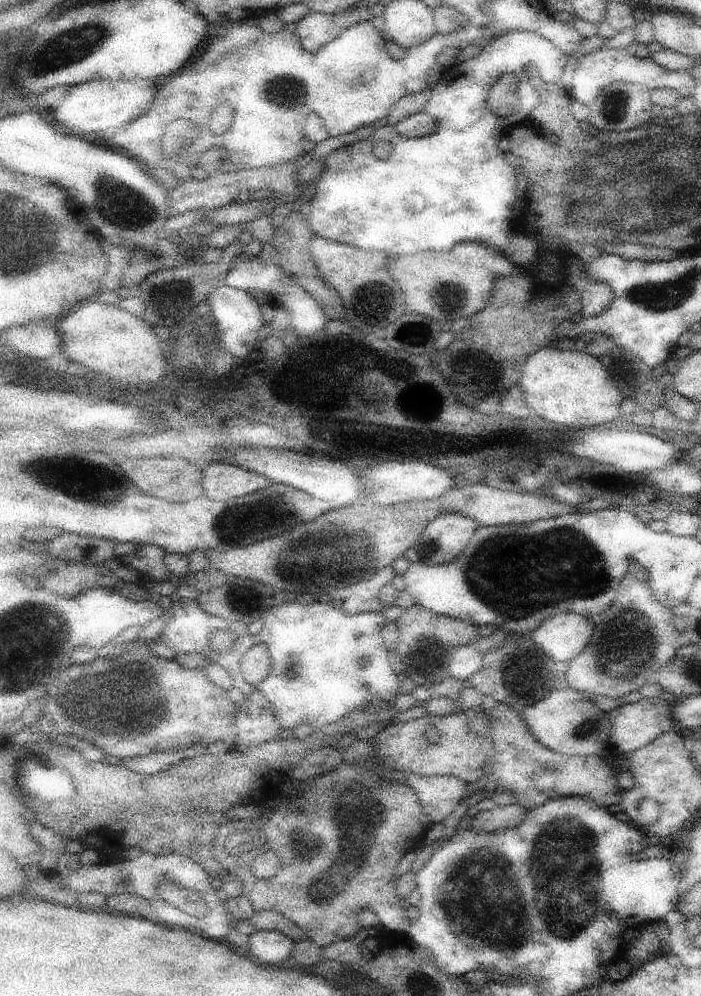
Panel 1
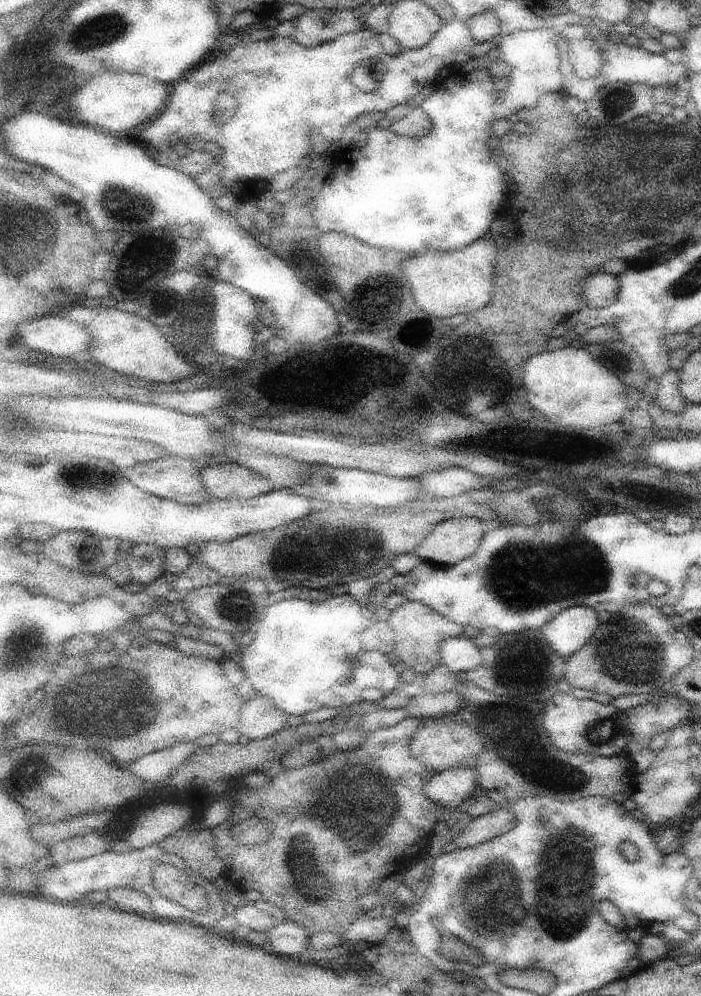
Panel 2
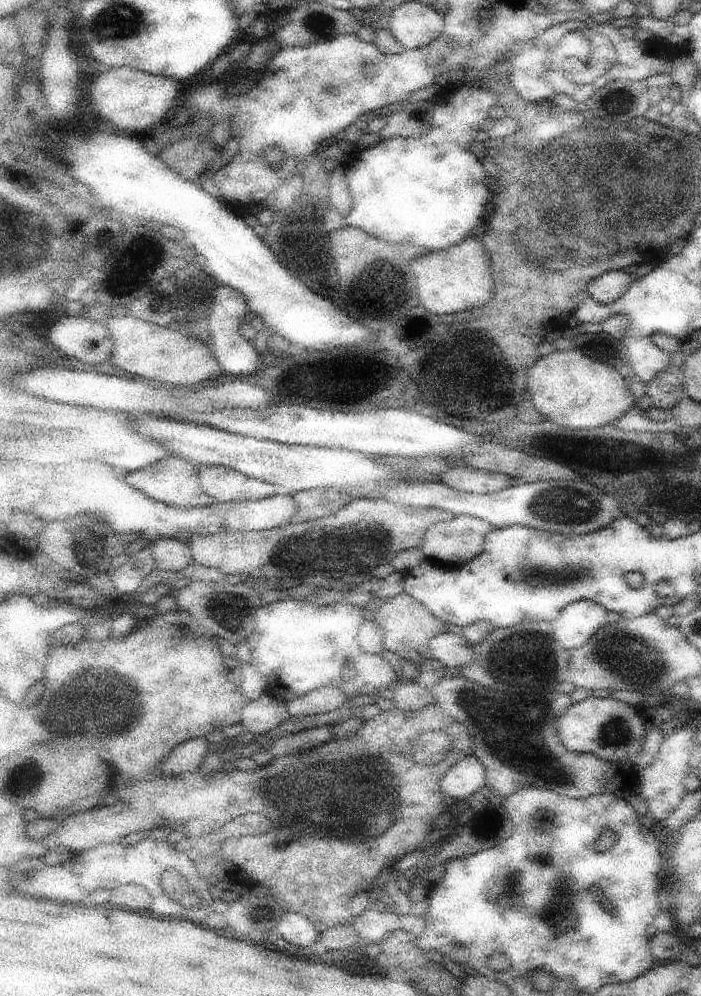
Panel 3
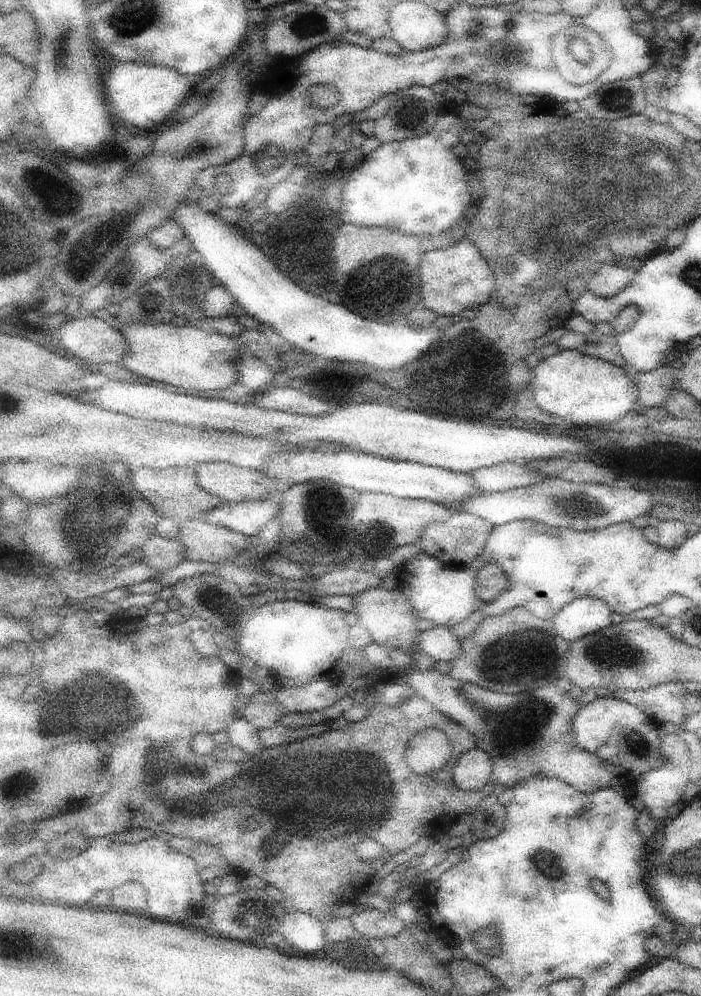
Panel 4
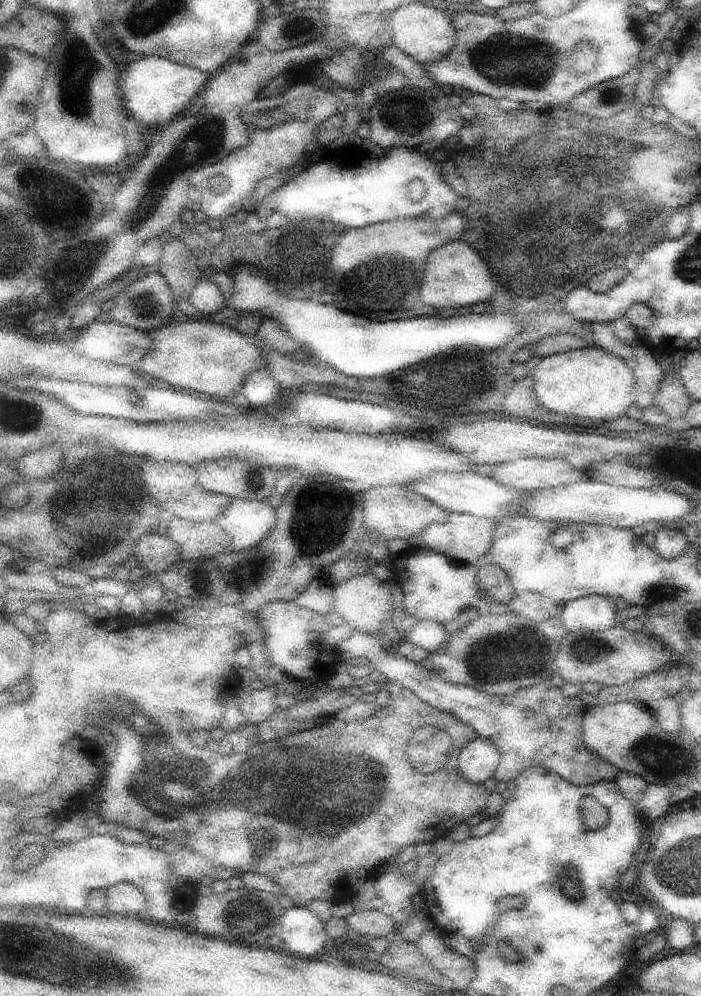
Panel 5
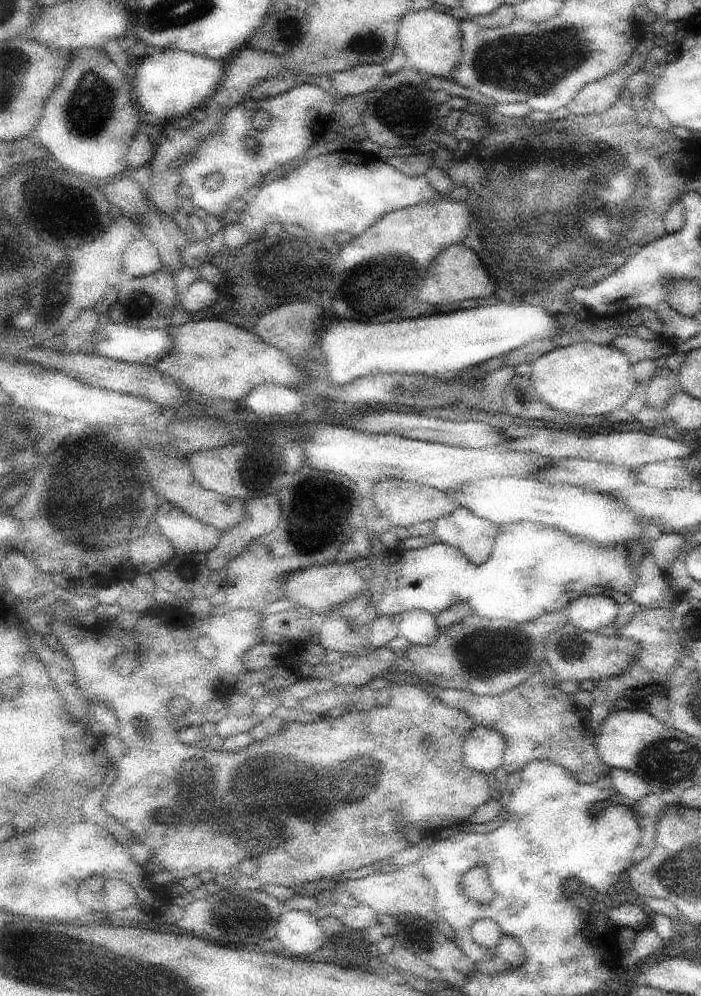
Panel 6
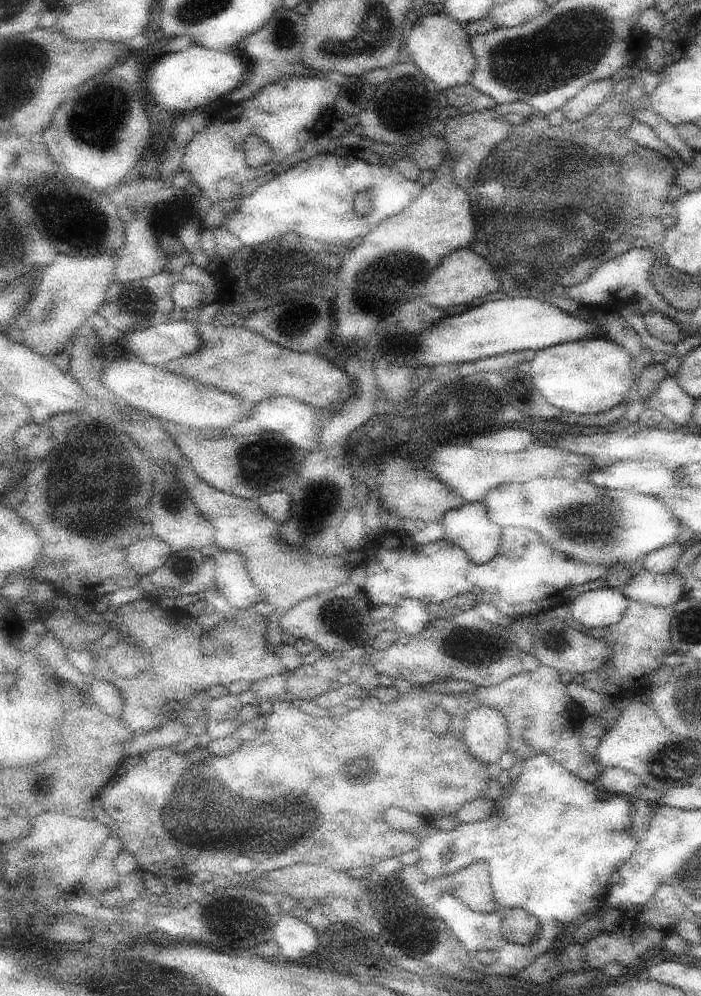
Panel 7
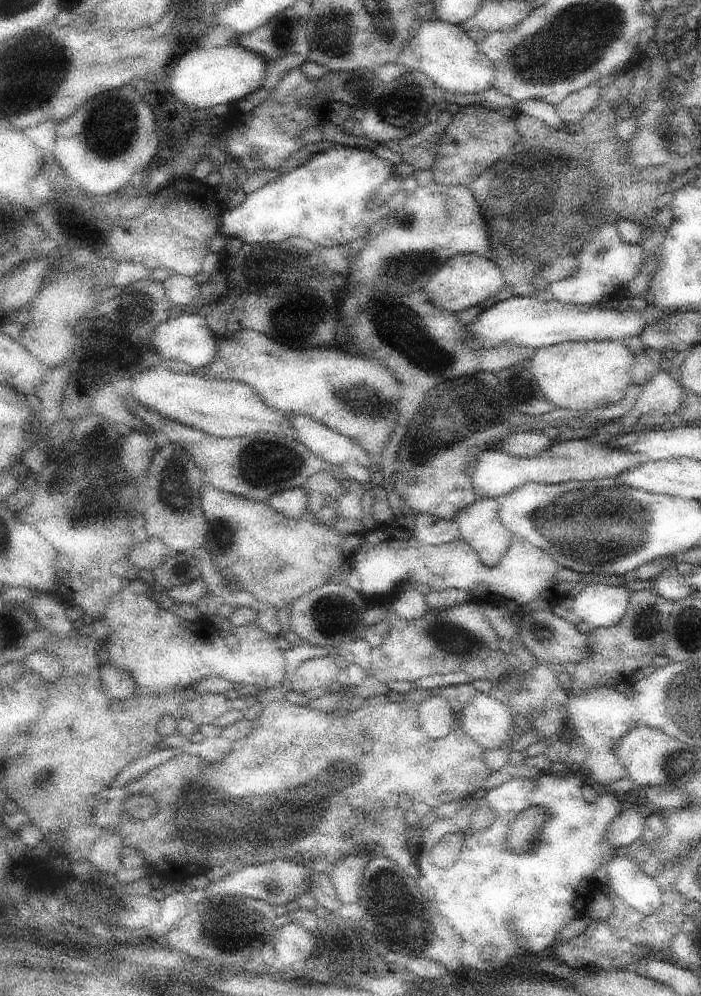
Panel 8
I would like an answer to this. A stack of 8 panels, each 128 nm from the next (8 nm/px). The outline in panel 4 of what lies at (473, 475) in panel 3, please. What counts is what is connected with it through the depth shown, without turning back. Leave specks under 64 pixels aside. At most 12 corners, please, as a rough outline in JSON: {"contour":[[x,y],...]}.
{"contour":[[503,462],[470,472],[484,493],[544,482],[528,464]]}

